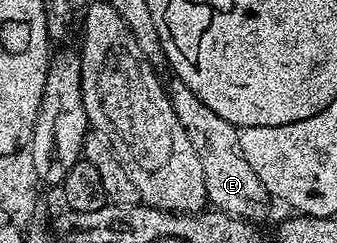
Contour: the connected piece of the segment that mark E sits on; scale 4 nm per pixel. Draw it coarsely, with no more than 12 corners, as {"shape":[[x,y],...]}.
{"shape":[[182,80],[167,95],[203,165],[206,201],[261,222],[271,197],[237,125]]}

